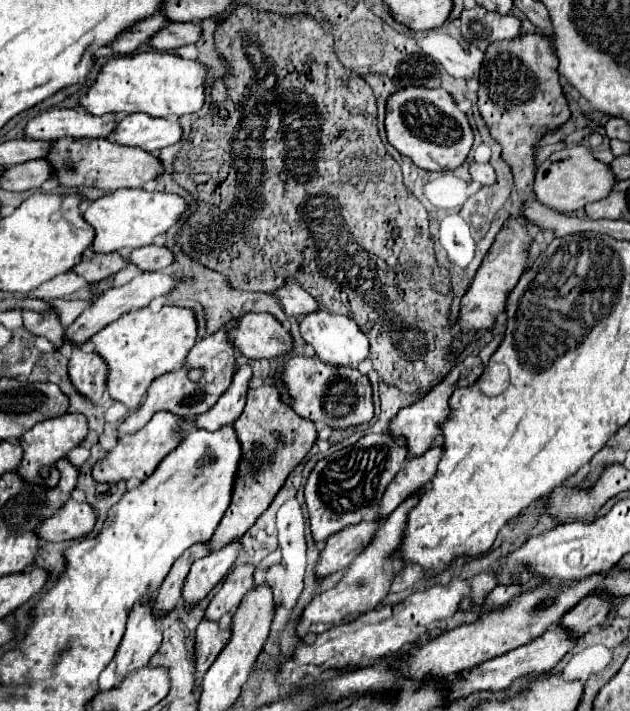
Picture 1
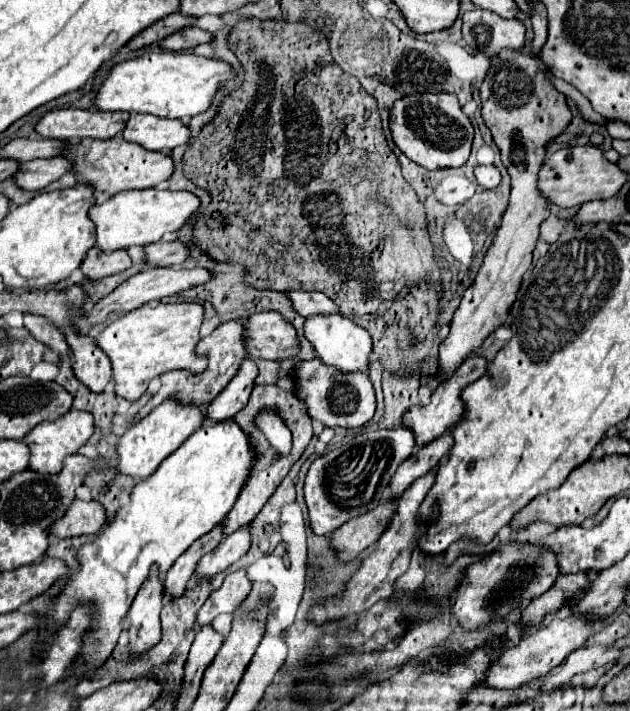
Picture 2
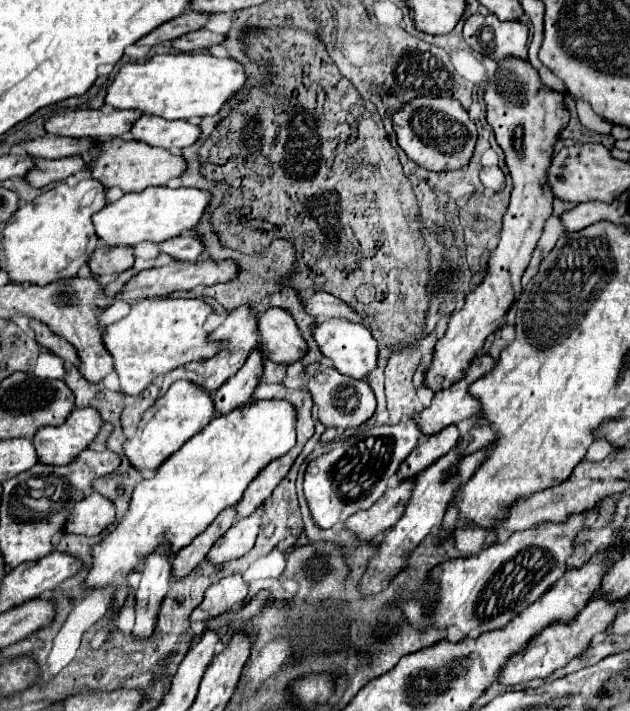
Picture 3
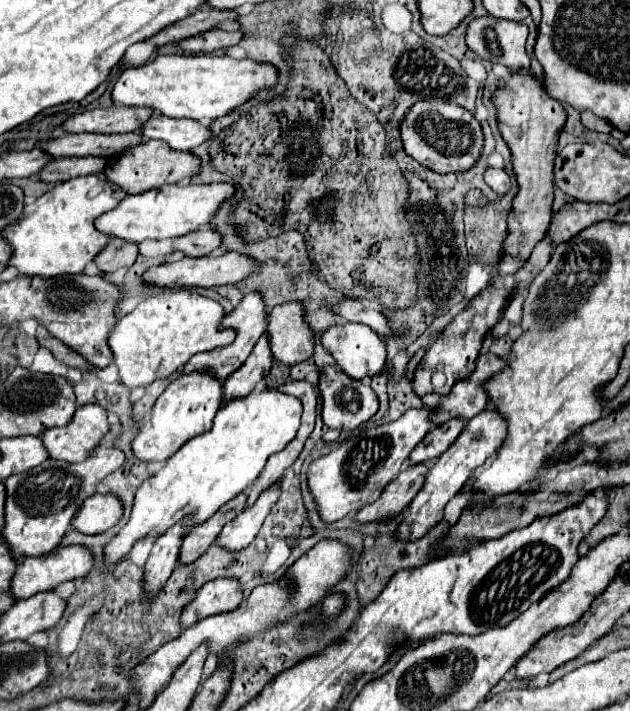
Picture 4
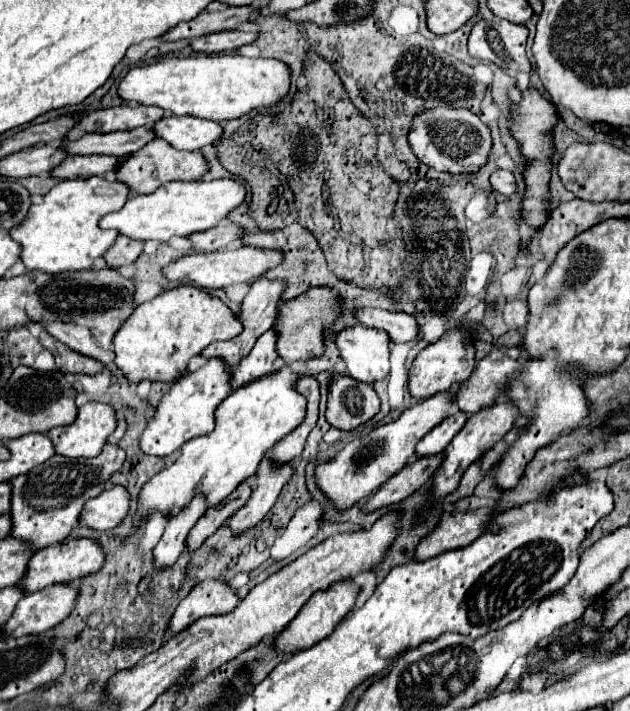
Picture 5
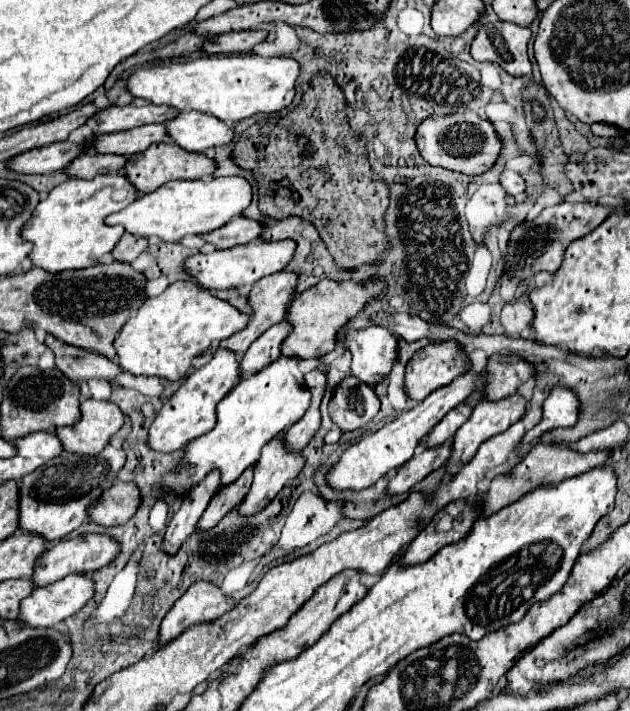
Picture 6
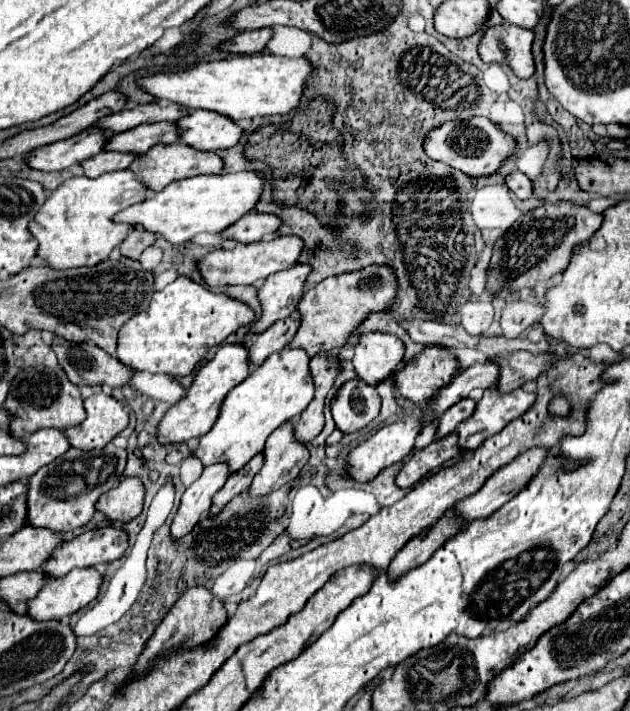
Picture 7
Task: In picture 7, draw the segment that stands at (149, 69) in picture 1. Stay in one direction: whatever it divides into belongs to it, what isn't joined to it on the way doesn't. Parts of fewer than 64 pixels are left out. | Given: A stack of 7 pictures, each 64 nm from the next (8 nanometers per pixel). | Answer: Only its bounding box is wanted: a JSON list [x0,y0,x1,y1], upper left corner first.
[136,54,310,122]

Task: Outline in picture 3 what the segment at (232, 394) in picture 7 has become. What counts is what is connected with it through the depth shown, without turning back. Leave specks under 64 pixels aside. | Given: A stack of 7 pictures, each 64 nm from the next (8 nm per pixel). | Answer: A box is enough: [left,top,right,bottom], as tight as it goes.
[82,400,296,614]

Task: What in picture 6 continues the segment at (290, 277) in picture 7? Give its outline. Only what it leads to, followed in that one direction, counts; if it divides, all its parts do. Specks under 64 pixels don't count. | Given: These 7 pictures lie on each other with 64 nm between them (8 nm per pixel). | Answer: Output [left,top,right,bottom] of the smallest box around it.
[218,272,296,356]

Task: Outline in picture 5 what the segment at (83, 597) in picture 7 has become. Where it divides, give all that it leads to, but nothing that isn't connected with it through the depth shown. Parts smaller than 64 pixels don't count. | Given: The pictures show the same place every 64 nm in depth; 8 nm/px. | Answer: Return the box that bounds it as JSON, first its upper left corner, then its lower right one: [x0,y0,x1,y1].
[4,584,78,638]

